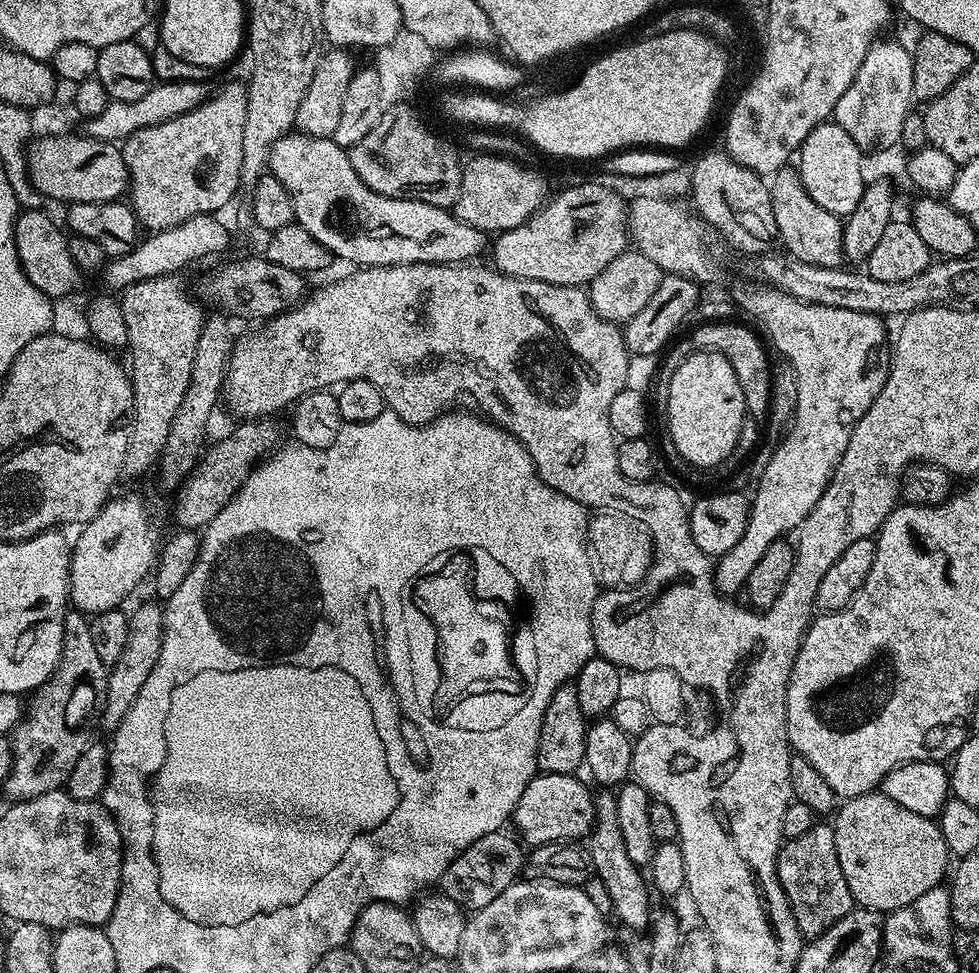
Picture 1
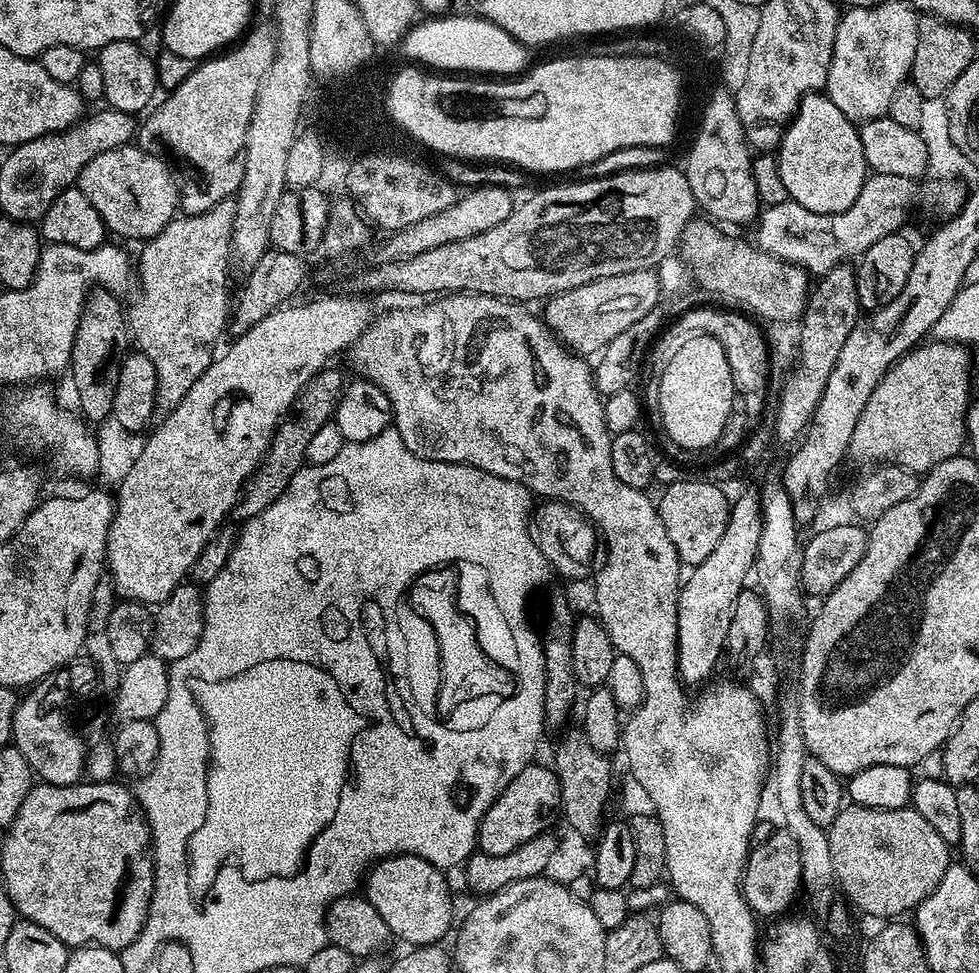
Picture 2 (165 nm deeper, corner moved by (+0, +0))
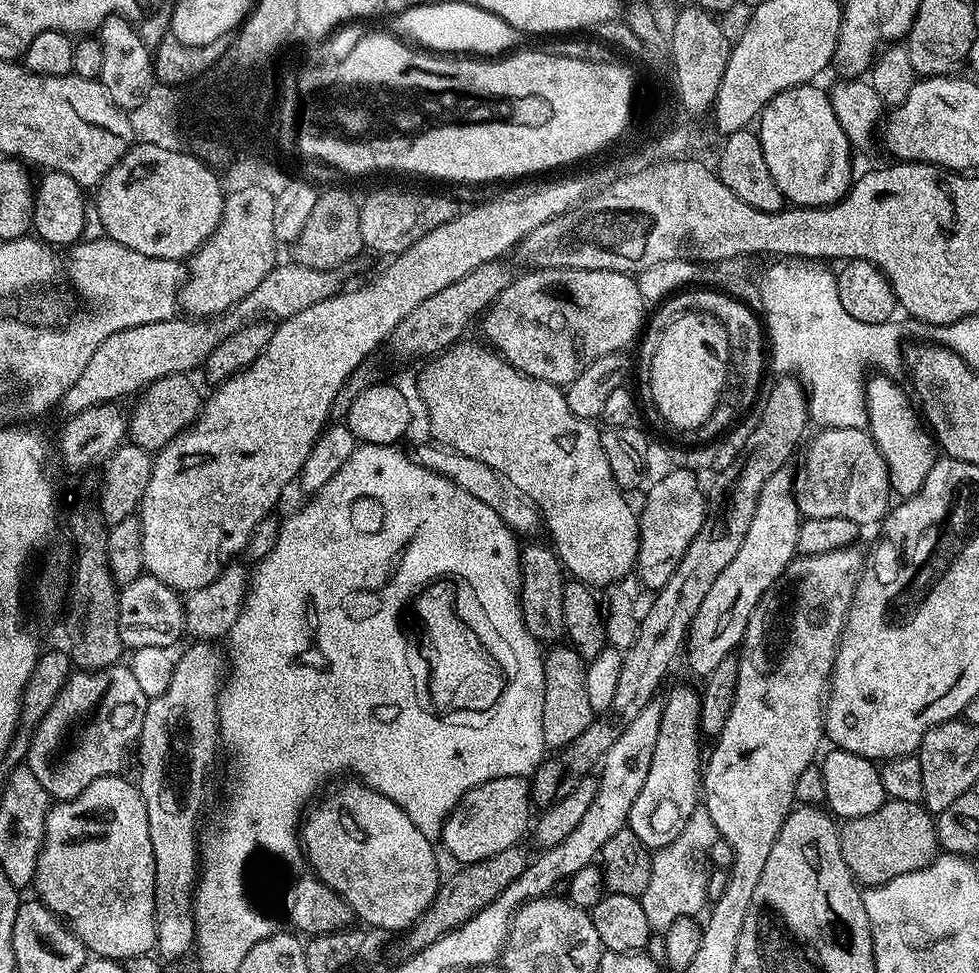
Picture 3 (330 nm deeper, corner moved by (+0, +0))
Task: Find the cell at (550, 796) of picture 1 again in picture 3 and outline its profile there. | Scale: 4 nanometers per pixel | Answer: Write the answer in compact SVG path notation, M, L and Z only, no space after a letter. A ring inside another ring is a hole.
M525 777L494 778L490 782L482 782L482 786L474 786L460 799L458 806L454 806L446 818L444 828L440 831L440 840L445 850L457 860L457 865L482 862L508 847L519 845L524 831L527 828L529 831L533 812L532 790Z

